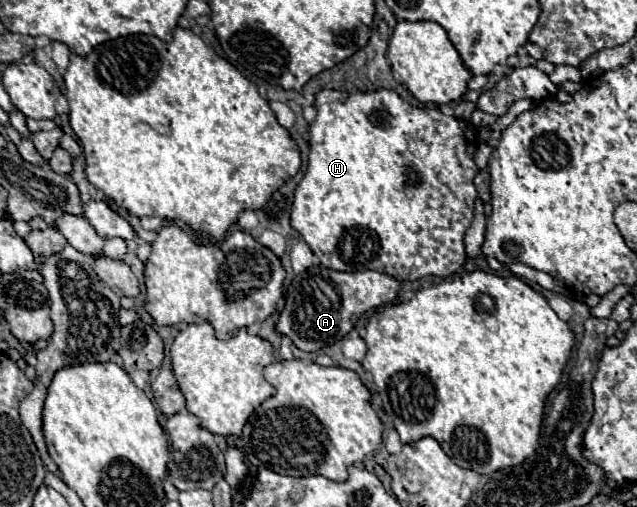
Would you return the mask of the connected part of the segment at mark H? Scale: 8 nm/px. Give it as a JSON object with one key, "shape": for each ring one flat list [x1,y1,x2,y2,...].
{"shape":[[323,89,315,97,317,117,309,125,311,141,309,141,309,173,301,179,301,183,295,189,293,195,293,207,291,207,291,227,301,233,301,237,309,243,311,251,319,257,321,265,335,271,381,271,397,281,415,281,425,275,435,277,447,277,461,269,461,265,467,259,465,253,465,231,471,227,473,221,473,201,477,197,477,189,473,185,473,177,479,171,473,157,471,147,465,135,465,127,459,119,441,113,439,109,419,109,403,101,395,91,379,89,373,93,343,93,343,91,331,91]]}

